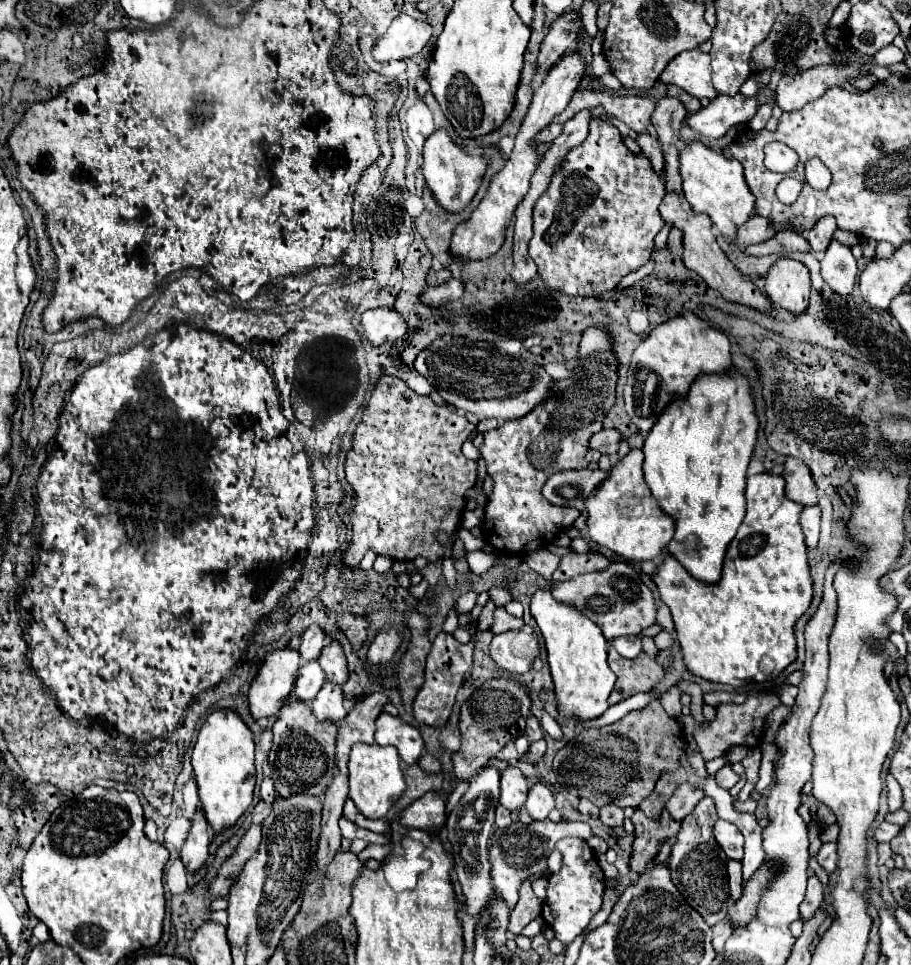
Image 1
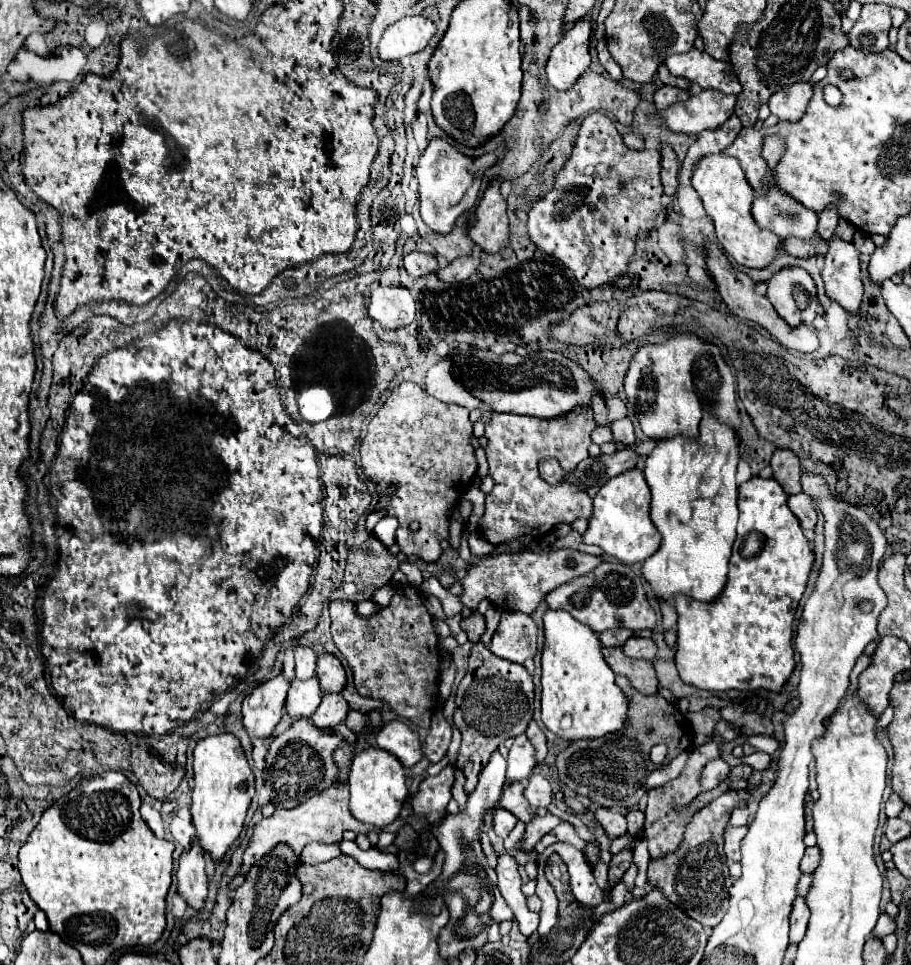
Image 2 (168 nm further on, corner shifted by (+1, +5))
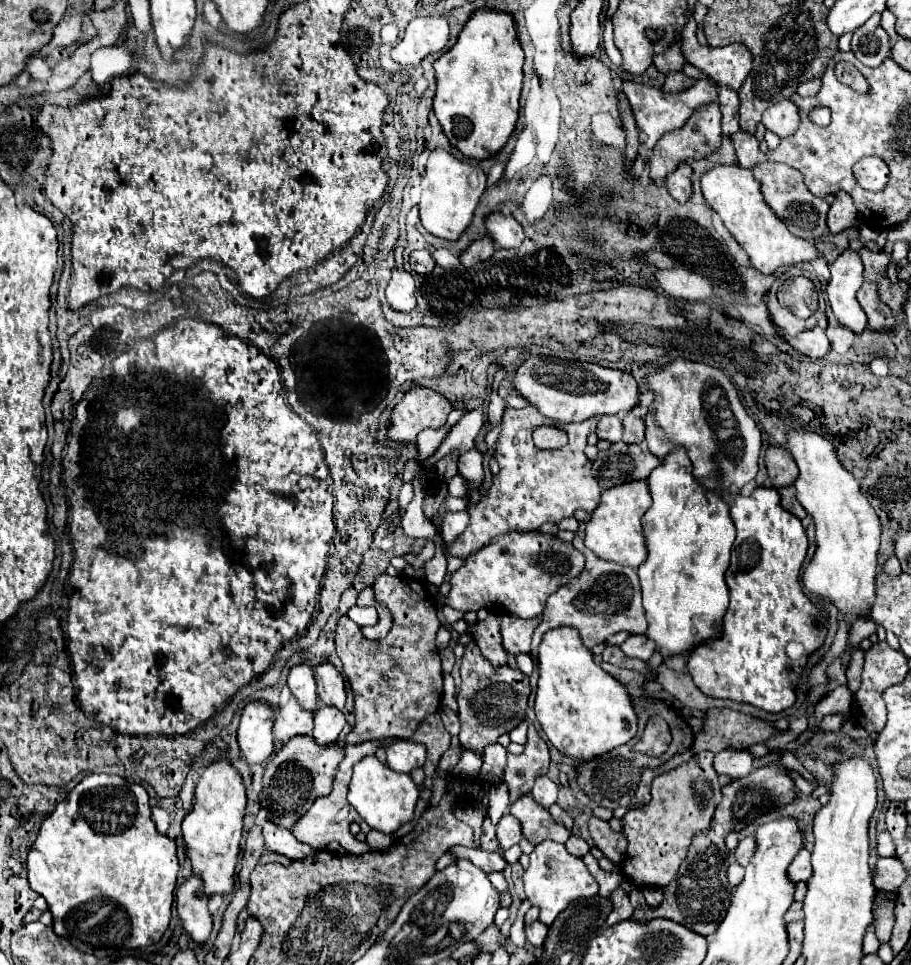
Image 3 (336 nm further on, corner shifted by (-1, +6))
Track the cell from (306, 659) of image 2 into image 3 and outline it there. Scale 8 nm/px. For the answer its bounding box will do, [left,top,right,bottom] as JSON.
[287,660,317,710]

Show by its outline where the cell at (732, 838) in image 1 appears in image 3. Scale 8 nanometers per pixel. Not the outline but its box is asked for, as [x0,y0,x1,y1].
[733,836,755,866]

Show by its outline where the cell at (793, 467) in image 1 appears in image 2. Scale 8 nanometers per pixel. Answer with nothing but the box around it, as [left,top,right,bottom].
[771,449,801,495]

